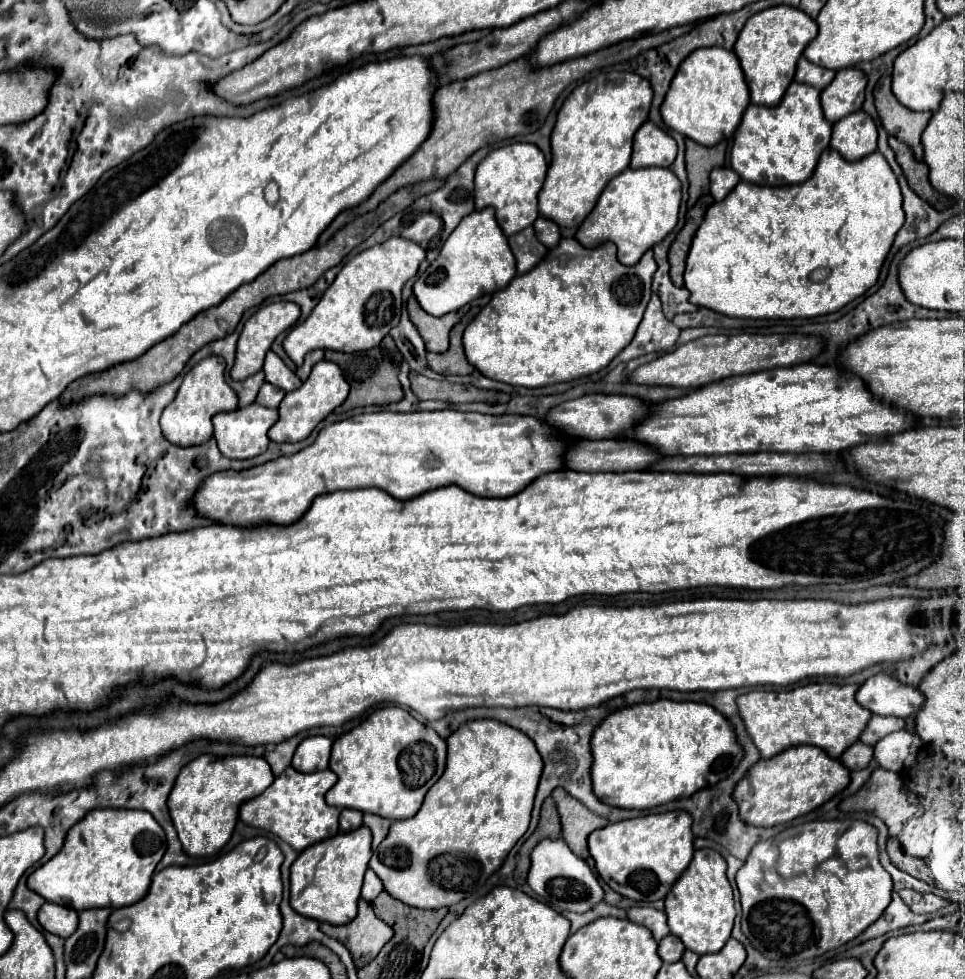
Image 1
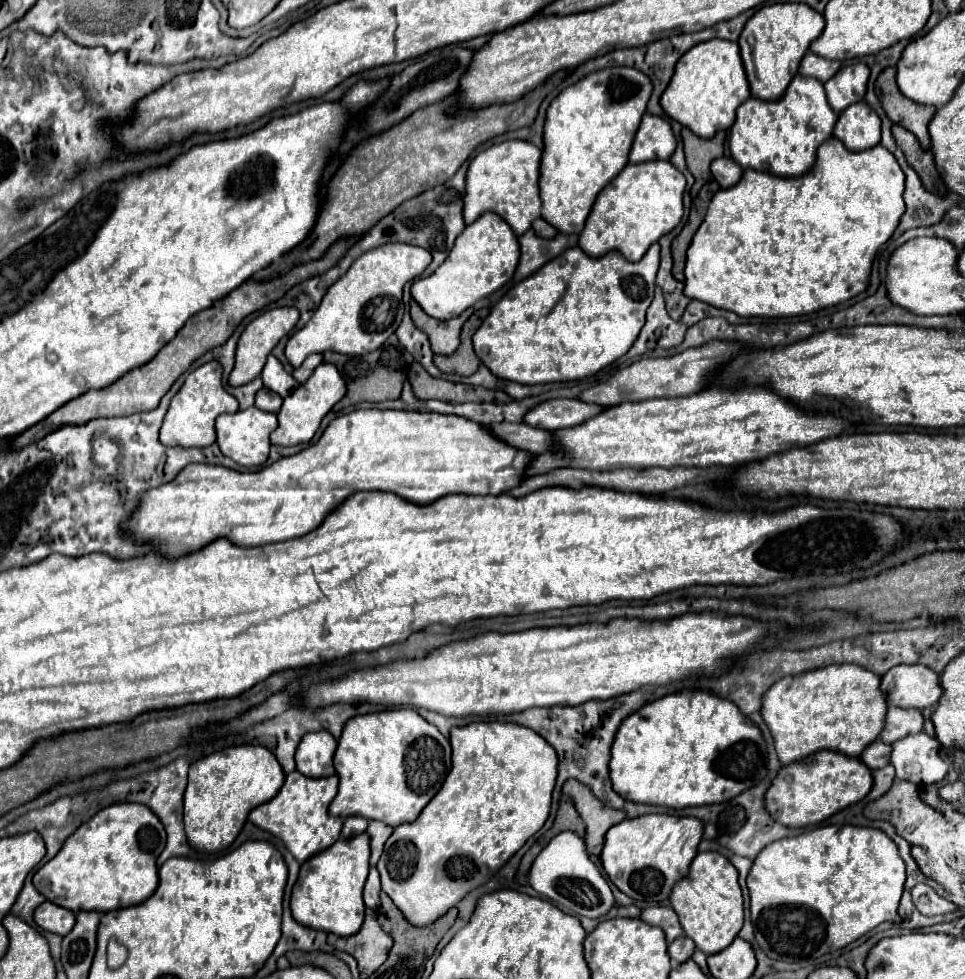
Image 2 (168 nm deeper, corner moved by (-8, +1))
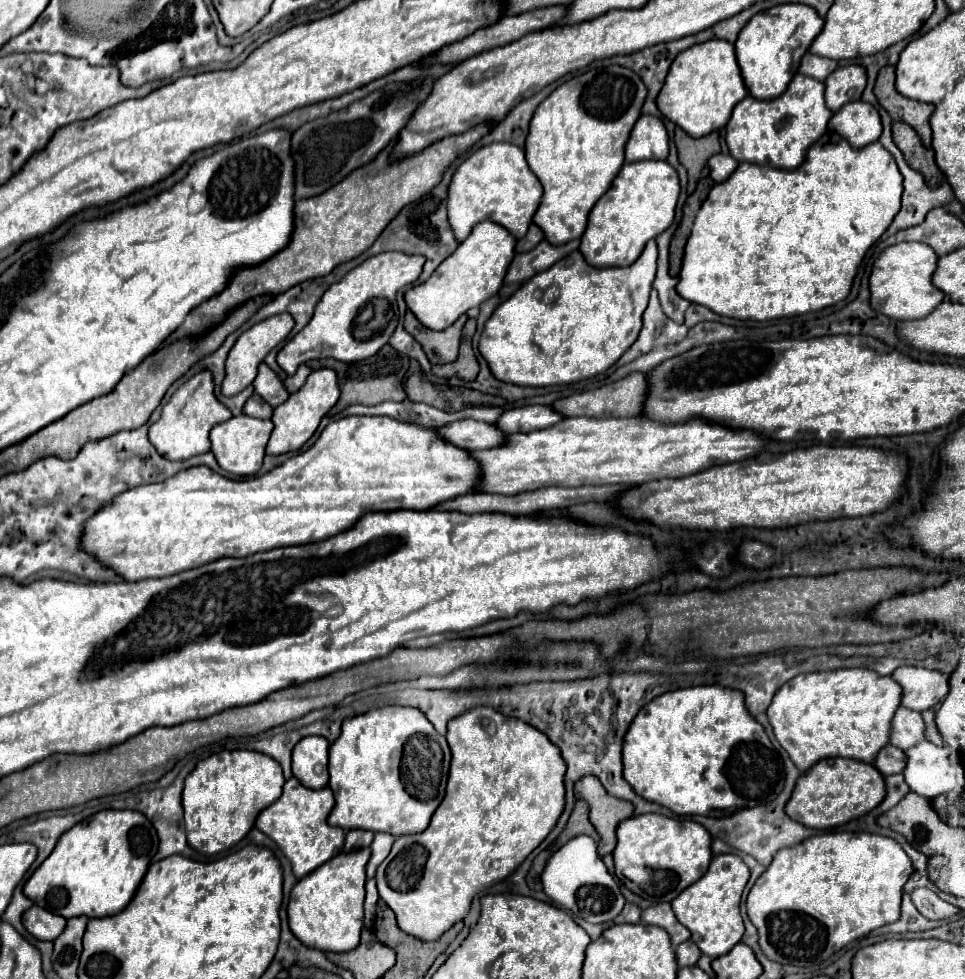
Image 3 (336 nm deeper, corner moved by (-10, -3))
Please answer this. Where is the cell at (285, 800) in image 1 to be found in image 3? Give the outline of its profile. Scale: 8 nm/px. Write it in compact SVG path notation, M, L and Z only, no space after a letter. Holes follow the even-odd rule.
M296 778L286 780L282 796L260 812L256 820L256 828L264 832L268 838L276 842L276 846L284 852L284 856L292 862L292 872L300 880L336 854L342 852L344 844L344 830L332 828L326 820L334 806L334 794L330 788L312 790L302 786Z

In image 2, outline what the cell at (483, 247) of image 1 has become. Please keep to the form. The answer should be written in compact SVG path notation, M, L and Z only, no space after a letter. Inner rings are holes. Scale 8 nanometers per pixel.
M484 212L474 224L468 224L454 242L448 258L428 278L420 278L412 284L412 298L422 310L438 320L450 320L460 316L468 306L494 294L514 278L518 266L518 238L510 226L494 212Z

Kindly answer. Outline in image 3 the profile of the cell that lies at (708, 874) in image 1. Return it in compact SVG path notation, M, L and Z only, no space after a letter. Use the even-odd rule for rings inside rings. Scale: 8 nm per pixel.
M720 854L712 858L710 868L698 882L688 886L682 894L678 894L672 900L672 908L678 920L686 924L686 928L692 932L692 940L706 956L718 958L730 952L730 948L740 942L744 934L744 922L740 916L740 896L748 878L750 870L740 856Z

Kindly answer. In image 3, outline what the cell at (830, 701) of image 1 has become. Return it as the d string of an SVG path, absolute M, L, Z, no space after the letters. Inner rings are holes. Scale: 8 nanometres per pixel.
M842 668L832 672L812 672L792 678L774 696L774 704L768 708L768 720L774 728L776 740L790 754L794 764L806 772L822 758L856 758L860 762L874 762L876 754L890 742L892 716L900 706L902 688L890 676L880 676L866 668Z

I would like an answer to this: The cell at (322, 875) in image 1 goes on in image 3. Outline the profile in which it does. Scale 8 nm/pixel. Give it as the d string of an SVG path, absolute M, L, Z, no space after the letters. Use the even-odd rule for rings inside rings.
M370 848L338 854L308 876L304 876L292 890L288 904L288 920L292 934L308 948L322 952L348 952L360 942L360 930L364 926L364 896L366 896L366 862L370 858Z

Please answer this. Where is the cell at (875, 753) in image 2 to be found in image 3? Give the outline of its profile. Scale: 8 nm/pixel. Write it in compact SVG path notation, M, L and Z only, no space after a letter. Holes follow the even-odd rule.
M886 744L880 754L874 760L874 766L884 774L884 776L892 776L892 774L900 774L904 770L904 752L892 744Z

